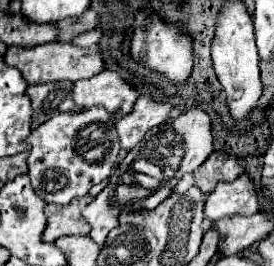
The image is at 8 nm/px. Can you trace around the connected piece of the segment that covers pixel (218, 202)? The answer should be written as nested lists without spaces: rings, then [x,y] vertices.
[[[242,173],[232,183],[218,183],[206,199],[204,213],[210,221],[218,221],[232,215],[254,215],[258,209],[256,185],[248,173]]]

